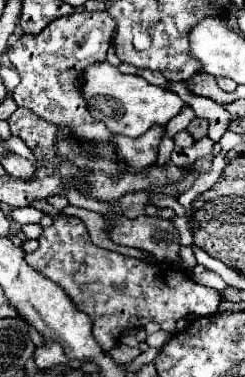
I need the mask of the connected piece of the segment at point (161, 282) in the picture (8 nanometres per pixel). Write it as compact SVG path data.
M57 214L53 224L43 228L37 242L39 248L25 254L25 262L45 278L59 284L77 310L91 316L93 336L103 352L113 348L113 340L119 340L119 334L125 328L145 326L153 320L165 332L173 334L177 320L185 318L189 312L197 316L217 312L217 290L193 282L189 274L183 274L173 266L145 264L137 258L127 258L117 252L97 248L91 242L85 224L75 216Z

